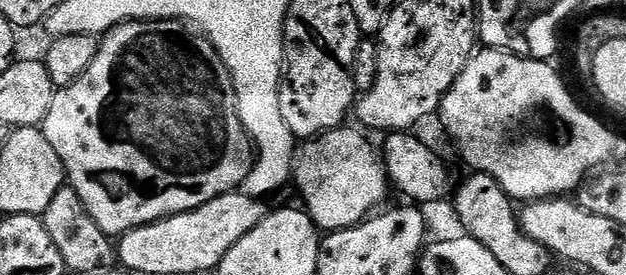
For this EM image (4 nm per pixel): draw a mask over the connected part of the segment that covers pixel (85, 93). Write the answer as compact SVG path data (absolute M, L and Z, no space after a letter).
M132 19L129 23L120 23L105 32L88 69L71 85L54 90L43 130L47 141L51 141L51 149L55 149L55 153L59 153L63 161L68 186L76 189L81 204L85 206L95 225L99 225L99 229L103 229L103 233L110 237L120 237L148 223L158 223L160 219L194 211L199 209L199 205L207 205L207 201L215 197L236 192L240 188L237 186L252 176L255 162L255 148L245 134L241 118L237 116L237 98L227 65L223 65L209 39L190 29L180 19Z

